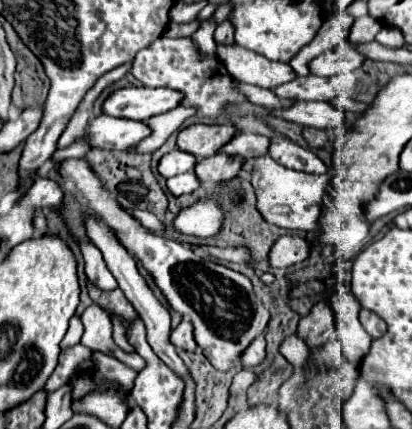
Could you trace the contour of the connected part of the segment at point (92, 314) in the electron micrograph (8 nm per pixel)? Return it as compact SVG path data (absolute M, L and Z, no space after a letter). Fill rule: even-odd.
M91 304L89 308L85 308L85 312L81 314L81 322L85 328L83 338L81 338L83 346L93 348L95 352L109 354L109 356L125 362L127 366L131 366L137 372L145 366L145 360L137 352L125 352L115 344L111 318L103 308L99 308L99 304Z

